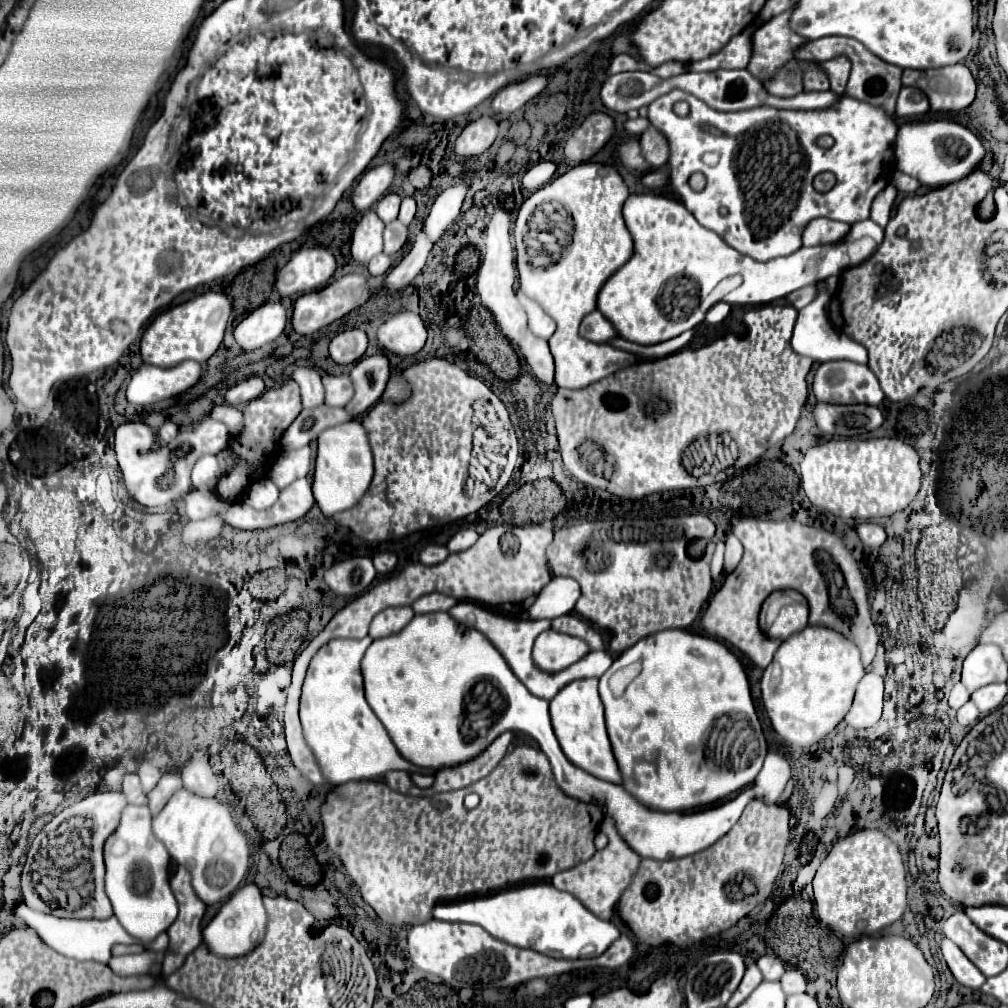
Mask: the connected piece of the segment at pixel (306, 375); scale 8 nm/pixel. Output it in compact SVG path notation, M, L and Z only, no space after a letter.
M295 367L291 371L291 377L301 387L303 407L315 407L315 405L321 405L323 403L323 385L321 385L321 375L319 375L317 369Z

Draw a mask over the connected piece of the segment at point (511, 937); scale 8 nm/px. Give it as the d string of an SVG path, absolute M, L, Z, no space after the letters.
M533 883L499 891L489 897L437 905L433 917L441 921L465 921L481 925L487 933L509 945L533 949L555 959L597 957L621 935L611 921L595 917L581 905L581 901L577 901L569 893L555 889L551 883Z

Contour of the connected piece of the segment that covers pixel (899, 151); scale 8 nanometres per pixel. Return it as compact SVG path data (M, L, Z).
M919 121L899 127L895 139L897 167L915 177L927 189L943 189L981 169L987 149L981 139L955 121Z

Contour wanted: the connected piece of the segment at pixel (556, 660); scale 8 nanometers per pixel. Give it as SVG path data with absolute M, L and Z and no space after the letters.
M549 629L535 639L533 659L543 671L559 671L579 661L579 657L587 655L587 651L589 647L581 639Z

